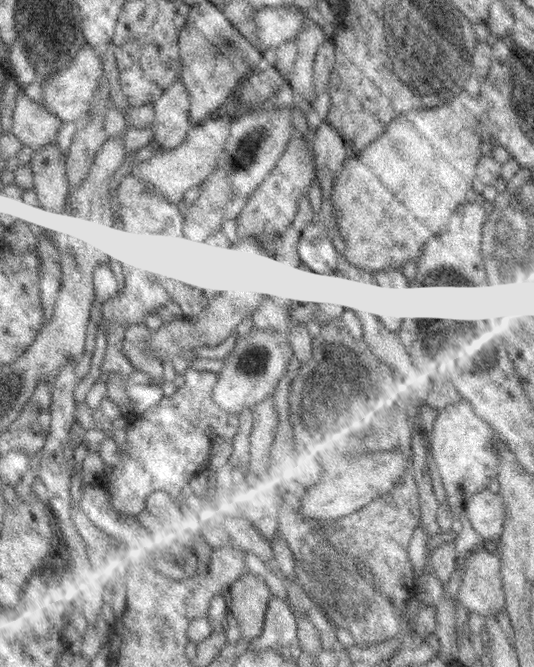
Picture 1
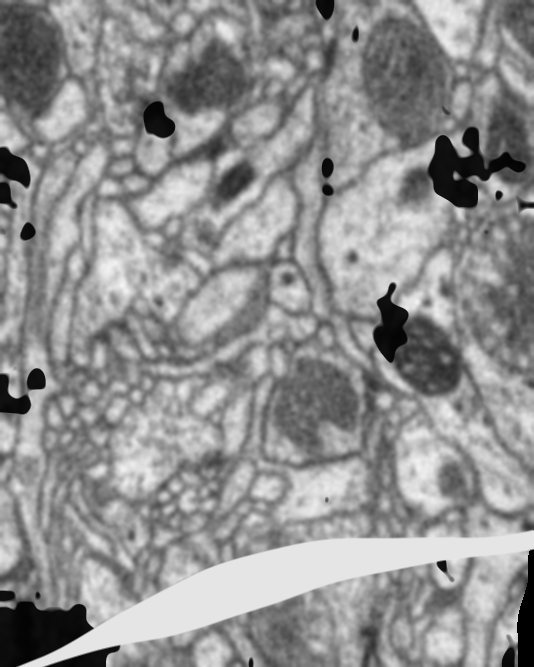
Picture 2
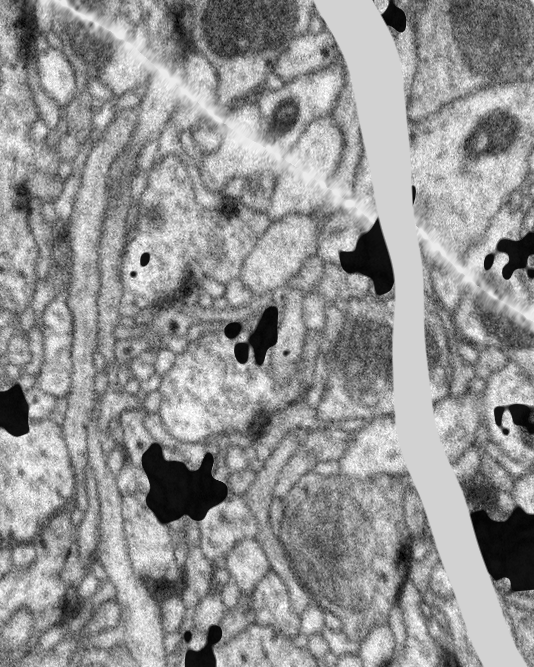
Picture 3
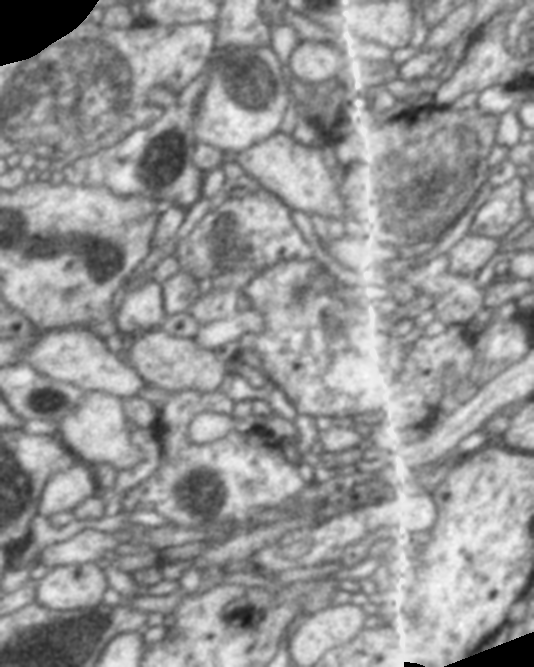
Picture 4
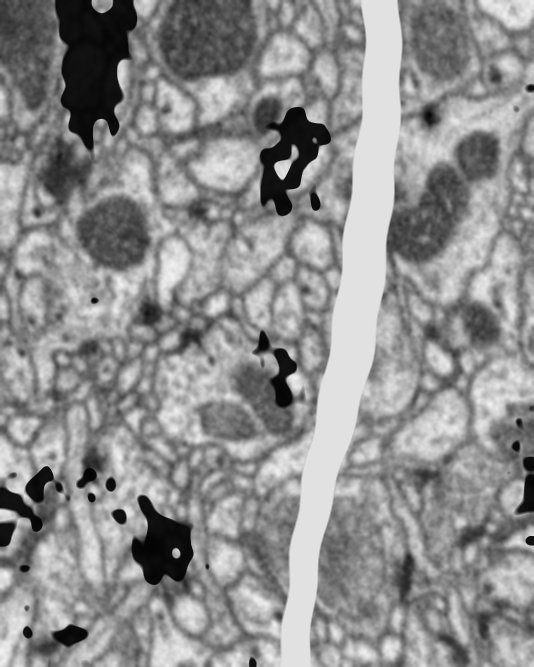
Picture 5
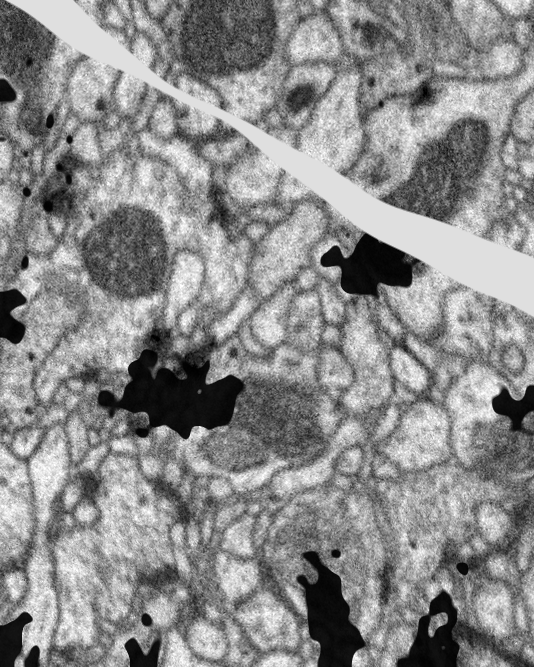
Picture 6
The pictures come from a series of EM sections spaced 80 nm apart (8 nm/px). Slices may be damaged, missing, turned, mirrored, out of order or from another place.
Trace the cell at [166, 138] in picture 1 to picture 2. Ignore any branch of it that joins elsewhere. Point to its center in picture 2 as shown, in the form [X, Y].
[150, 156]

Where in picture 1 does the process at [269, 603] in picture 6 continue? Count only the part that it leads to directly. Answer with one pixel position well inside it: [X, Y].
[280, 632]

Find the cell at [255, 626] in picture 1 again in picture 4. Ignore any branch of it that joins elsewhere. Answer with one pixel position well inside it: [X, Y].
[470, 257]

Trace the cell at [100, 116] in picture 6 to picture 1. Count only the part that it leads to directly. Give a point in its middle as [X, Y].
[68, 94]

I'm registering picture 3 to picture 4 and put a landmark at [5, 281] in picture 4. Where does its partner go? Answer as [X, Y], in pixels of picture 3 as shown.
[459, 109]

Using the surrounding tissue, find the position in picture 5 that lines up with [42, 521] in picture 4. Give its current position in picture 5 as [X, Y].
[151, 78]

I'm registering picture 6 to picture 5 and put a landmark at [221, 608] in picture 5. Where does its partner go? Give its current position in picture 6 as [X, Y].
[236, 632]

